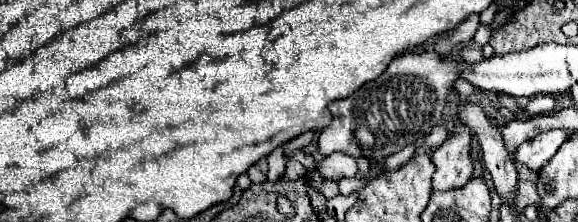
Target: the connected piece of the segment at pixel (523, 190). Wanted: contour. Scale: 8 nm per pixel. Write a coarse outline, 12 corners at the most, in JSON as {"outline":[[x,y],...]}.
{"outline":[[518,166],[516,206],[538,206],[536,174]]}

